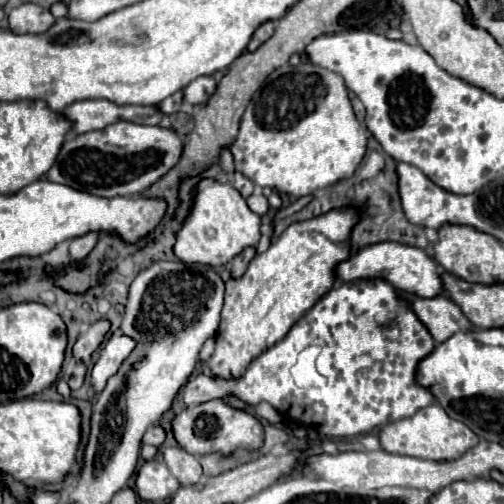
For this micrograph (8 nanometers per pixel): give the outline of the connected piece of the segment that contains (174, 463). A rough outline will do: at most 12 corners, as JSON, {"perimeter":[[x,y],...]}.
{"perimeter":[[162,448],[164,462],[182,486],[202,478],[198,456]]}

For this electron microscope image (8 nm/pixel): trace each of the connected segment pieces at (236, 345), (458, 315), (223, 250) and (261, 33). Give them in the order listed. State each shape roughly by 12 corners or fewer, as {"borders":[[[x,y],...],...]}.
{"borders":[[[360,208],[294,222],[226,282],[214,376],[334,286]],[[406,292],[412,310],[436,342],[472,328],[458,304]],[[202,180],[174,252],[226,266],[260,216],[232,184]],[[266,22],[254,32],[248,52],[254,52],[274,34],[274,22]]]}

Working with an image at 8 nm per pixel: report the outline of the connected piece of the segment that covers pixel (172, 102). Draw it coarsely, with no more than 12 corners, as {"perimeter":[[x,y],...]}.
{"perimeter":[[174,92],[158,104],[162,112],[174,114],[180,110],[184,92]]}

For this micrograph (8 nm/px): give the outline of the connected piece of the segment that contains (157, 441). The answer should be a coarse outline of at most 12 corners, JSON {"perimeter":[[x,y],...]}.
{"perimeter":[[152,426],[144,434],[144,444],[162,446],[166,430]]}

